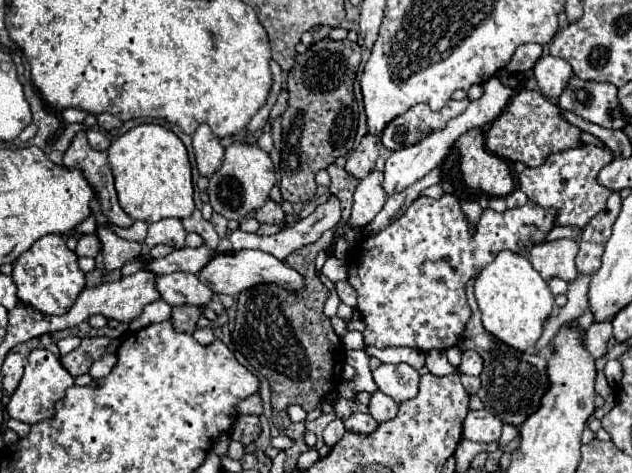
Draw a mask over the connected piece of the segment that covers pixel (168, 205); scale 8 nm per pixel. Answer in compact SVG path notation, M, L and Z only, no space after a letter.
M140 124L114 140L108 148L120 206L134 220L148 224L162 218L186 218L194 212L194 188L188 150L182 140L160 124Z

